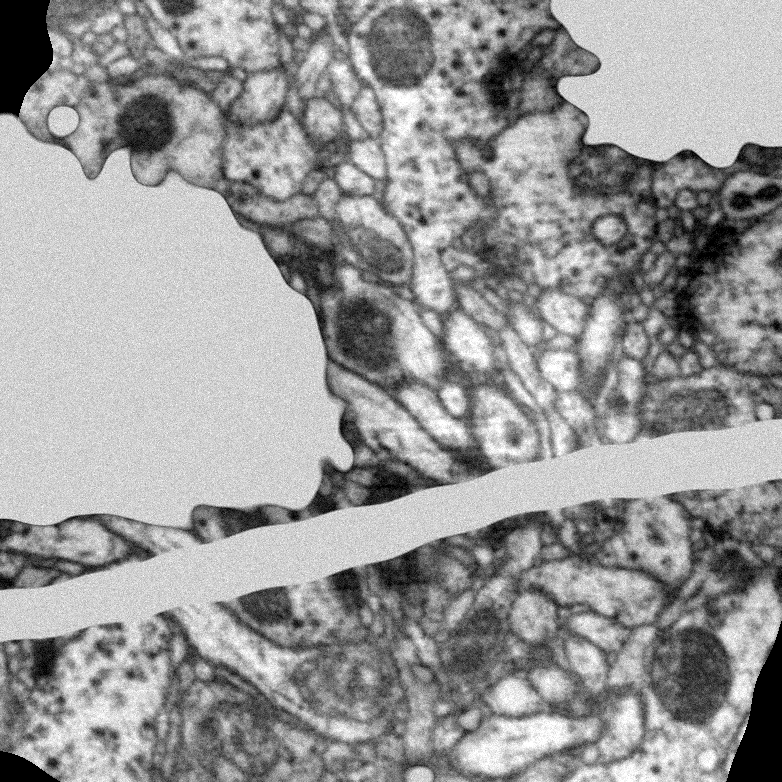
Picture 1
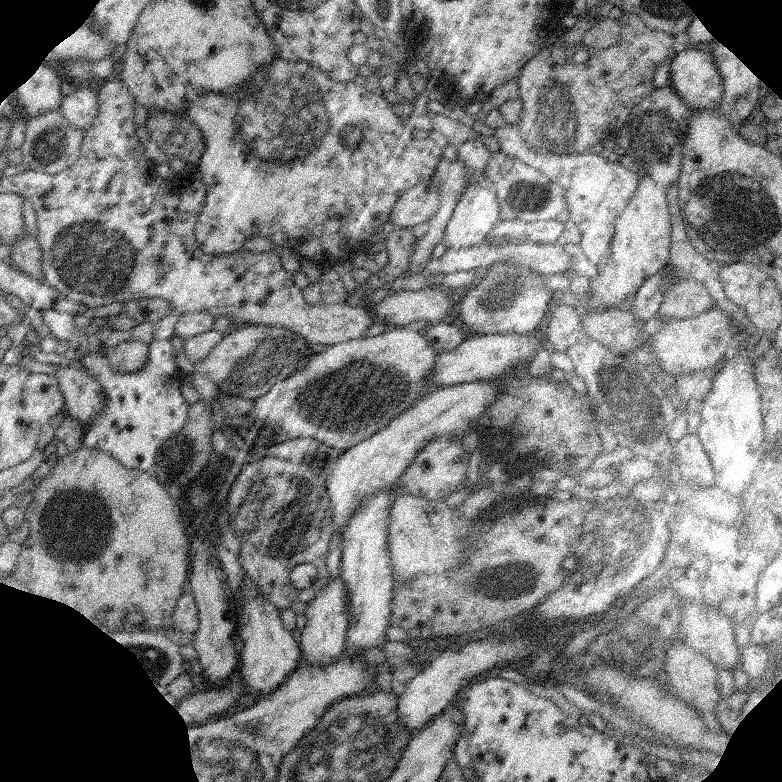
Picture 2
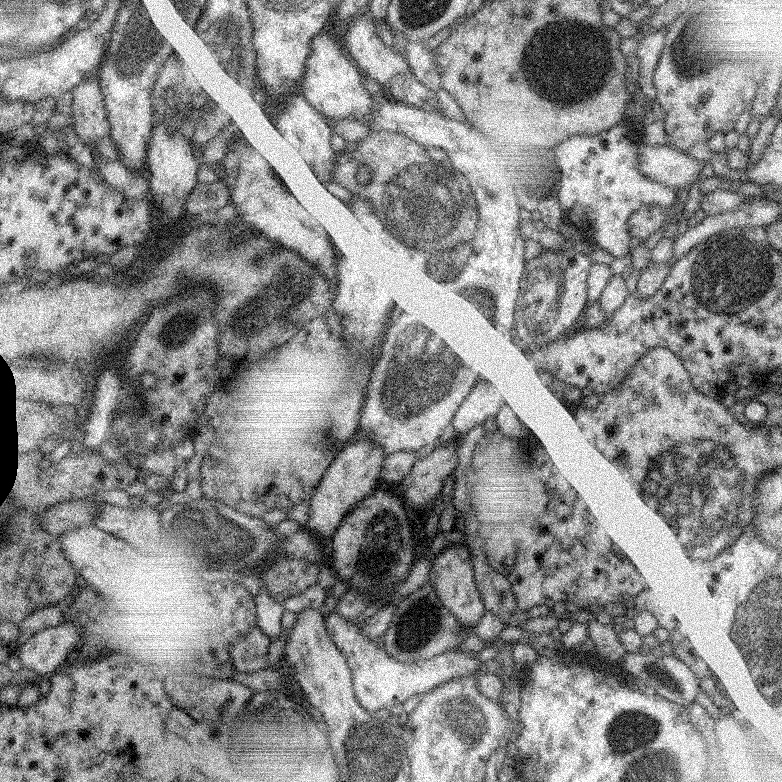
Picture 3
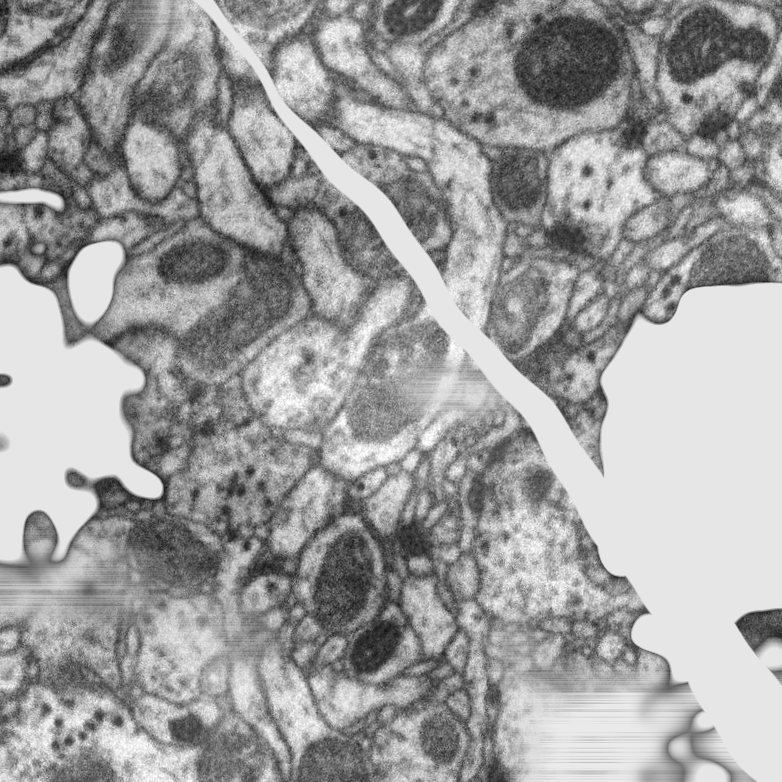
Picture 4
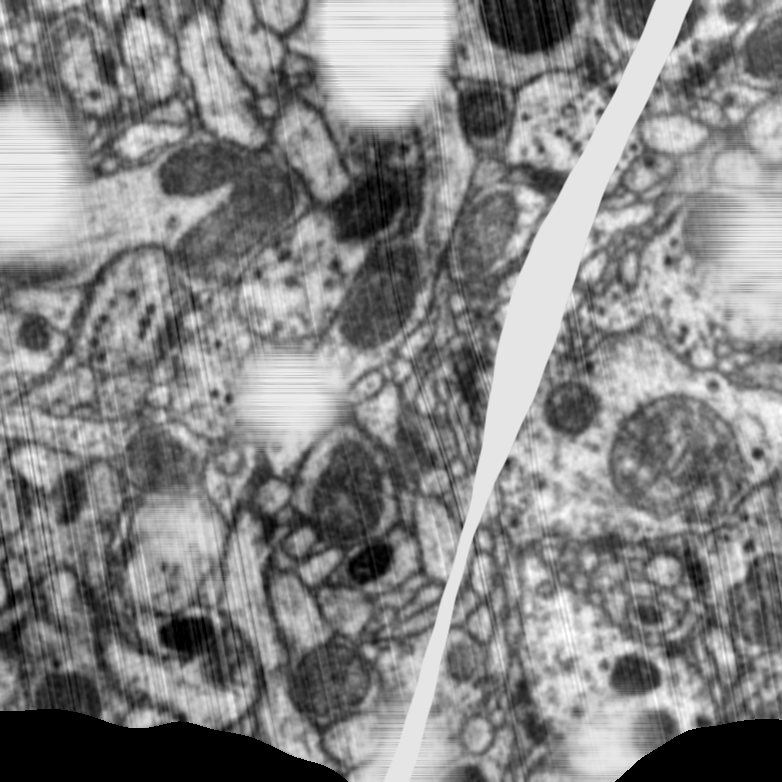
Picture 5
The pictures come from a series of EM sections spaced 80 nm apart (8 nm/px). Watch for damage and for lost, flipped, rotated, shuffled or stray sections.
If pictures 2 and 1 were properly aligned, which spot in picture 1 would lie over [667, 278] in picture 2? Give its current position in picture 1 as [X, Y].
[604, 635]

